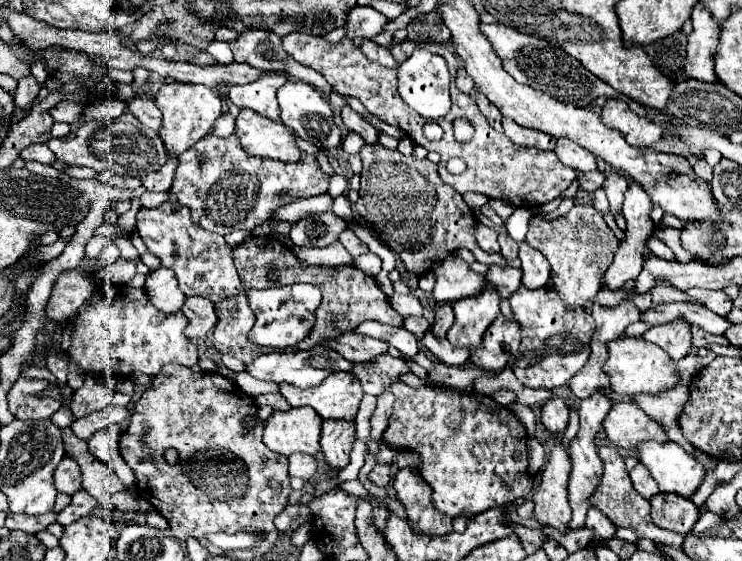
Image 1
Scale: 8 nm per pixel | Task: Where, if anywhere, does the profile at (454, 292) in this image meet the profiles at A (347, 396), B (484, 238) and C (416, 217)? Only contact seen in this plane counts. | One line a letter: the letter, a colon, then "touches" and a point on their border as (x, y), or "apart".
A: apart
B: apart
C: touches (441, 260)

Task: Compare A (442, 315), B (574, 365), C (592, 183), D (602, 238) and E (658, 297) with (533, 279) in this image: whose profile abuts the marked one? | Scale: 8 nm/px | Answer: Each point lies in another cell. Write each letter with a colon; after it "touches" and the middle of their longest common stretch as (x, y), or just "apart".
A: apart
B: touches (534, 289)
C: apart
D: touches (543, 257)
E: apart

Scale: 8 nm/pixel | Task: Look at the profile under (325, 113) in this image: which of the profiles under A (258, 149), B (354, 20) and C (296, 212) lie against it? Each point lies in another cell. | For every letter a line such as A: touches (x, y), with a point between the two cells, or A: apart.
A: touches (284, 123)
B: apart
C: apart

